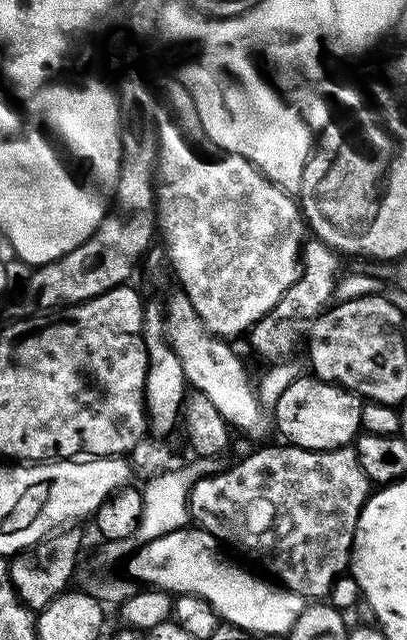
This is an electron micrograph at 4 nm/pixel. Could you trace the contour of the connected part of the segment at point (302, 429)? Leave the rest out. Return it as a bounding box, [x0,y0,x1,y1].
[274,375,363,453]

